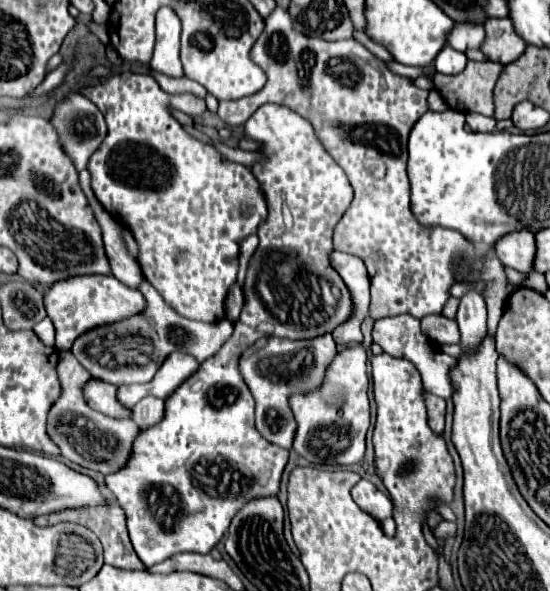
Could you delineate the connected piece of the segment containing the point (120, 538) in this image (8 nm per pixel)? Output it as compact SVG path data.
M115 500L109 502L109 504L103 504L103 506L81 506L81 508L67 508L67 510L61 510L61 512L51 512L47 516L35 518L35 524L51 526L51 524L57 524L57 522L63 522L63 520L77 522L77 524L93 530L99 536L99 540L105 548L105 564L111 564L111 566L121 568L121 570L143 570L145 568L143 562L139 562L137 556L135 556L135 550L129 542L129 534L127 534L127 526L125 526L125 514Z

